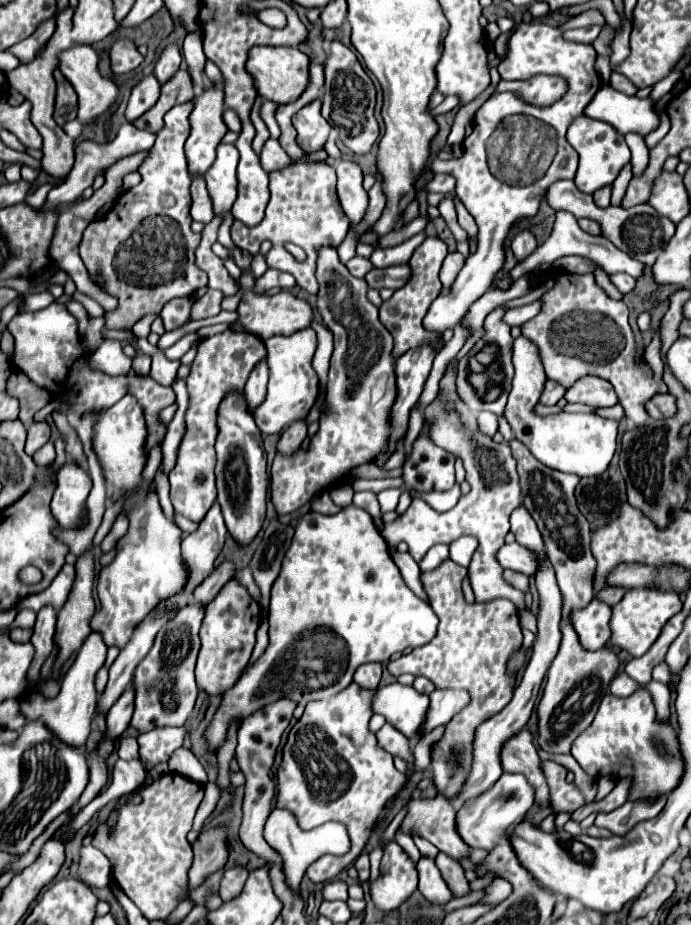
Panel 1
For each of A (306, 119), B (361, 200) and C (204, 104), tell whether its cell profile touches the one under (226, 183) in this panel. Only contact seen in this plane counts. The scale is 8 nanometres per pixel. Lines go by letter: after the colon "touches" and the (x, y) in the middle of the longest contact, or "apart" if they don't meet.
A: apart
B: apart
C: touches (214, 159)

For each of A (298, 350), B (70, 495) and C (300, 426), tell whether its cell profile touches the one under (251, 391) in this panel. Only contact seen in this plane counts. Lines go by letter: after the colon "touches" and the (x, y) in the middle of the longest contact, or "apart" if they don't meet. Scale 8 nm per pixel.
A: touches (266, 385)
B: apart
C: apart

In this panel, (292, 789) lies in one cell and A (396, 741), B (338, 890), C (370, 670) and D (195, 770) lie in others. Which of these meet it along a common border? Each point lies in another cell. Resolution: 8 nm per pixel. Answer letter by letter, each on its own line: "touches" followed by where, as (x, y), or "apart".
A: touches (380, 746)
B: touches (328, 881)
C: touches (363, 687)
D: apart

